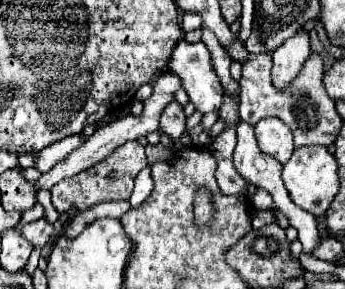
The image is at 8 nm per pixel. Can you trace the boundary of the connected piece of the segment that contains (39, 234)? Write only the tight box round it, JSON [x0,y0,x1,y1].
[21,218,53,248]

